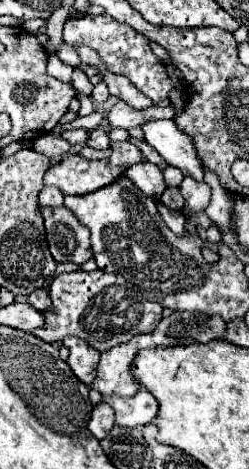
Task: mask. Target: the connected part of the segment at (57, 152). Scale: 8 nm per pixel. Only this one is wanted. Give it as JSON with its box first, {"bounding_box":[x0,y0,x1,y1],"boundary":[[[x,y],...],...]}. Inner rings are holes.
{"bounding_box":[33,134,71,158],"boundary":[[[43,134],[39,138],[33,140],[33,150],[39,152],[39,154],[45,154],[47,158],[57,158],[57,156],[63,156],[67,154],[71,148],[69,142],[53,136],[53,134]]]}

